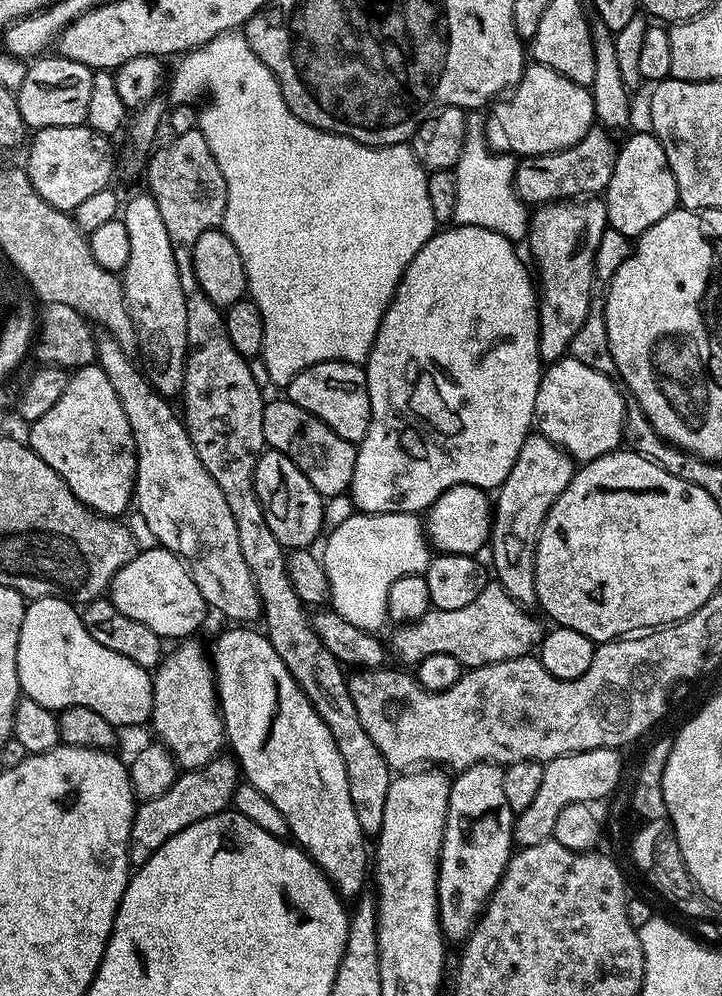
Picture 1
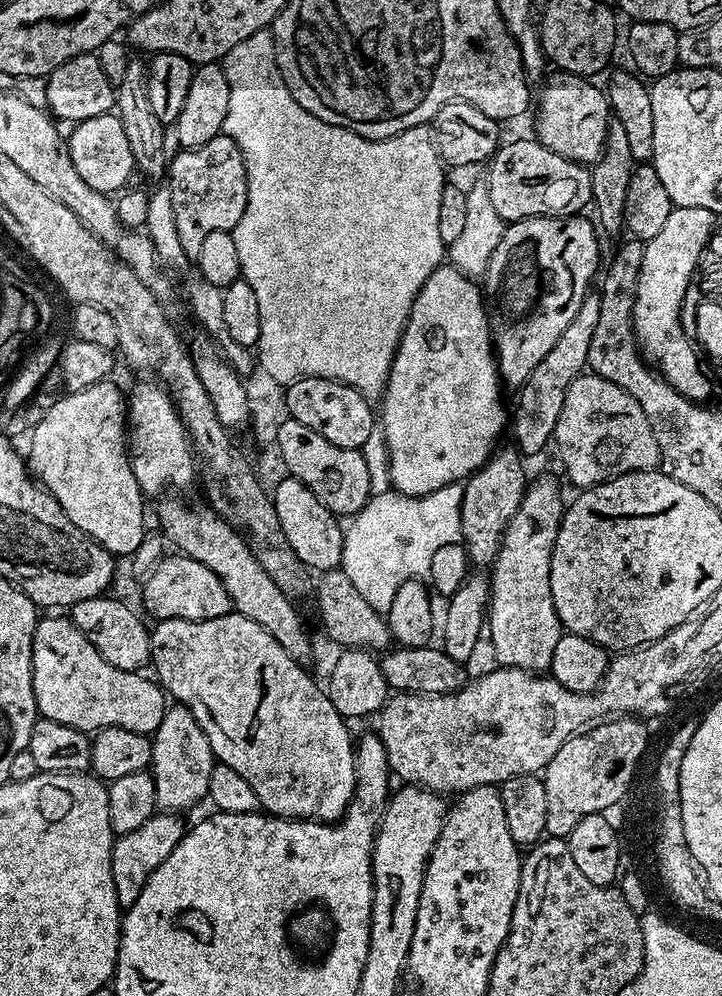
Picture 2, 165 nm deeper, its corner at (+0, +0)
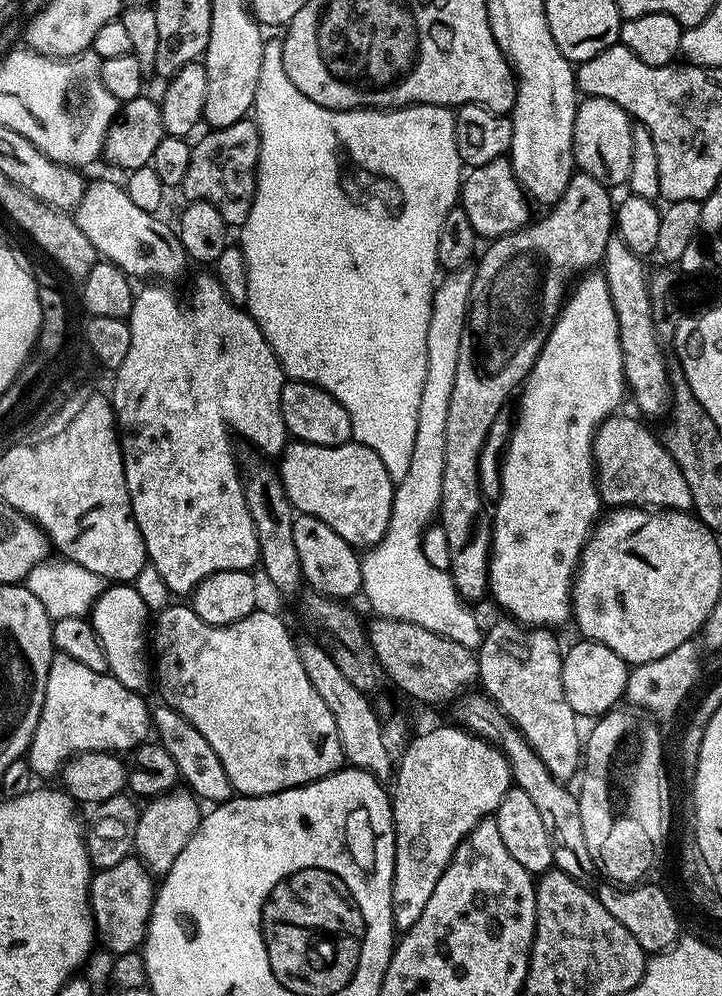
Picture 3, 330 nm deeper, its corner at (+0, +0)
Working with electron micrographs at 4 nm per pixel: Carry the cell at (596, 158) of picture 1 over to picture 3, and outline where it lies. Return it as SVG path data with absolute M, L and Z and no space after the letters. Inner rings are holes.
M504 158L471 169L462 184L462 207L466 218L470 218L470 226L474 226L477 237L484 239L485 236L488 242L525 227L530 220L528 204L529 197L517 182L511 163Z

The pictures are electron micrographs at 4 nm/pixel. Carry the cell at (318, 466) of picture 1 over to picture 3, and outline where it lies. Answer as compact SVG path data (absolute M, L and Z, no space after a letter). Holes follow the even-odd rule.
M292 442L285 447L282 459L278 464L280 481L297 513L326 522L357 550L371 548L388 533L394 481L374 450L355 442L339 448Z

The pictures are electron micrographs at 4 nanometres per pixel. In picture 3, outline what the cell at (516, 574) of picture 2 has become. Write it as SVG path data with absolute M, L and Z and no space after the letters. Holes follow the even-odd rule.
M511 618L500 619L504 620L482 636L478 649L479 683L484 683L483 691L512 719L512 725L542 758L553 778L568 782L582 768L582 732L580 736L581 721L570 702L566 702L562 686L562 647L547 628L521 626Z

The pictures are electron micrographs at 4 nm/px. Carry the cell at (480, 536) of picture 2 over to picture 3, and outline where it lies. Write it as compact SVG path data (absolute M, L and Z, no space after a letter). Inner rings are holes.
M577 171L573 175L572 180L568 183L568 188L564 191L564 197L551 209L549 216L544 216L540 221L529 223L523 228L519 228L516 232L511 232L505 236L499 236L496 240L491 241L487 245L488 249L483 249L482 255L479 257L478 263L475 265L474 271L476 277L472 283L472 304L468 308L468 331L464 334L462 342L462 350L458 354L458 374L454 378L454 394L450 394L450 414L446 414L446 450L444 451L444 477L442 478L442 494L440 495L440 510L438 513L438 524L446 530L446 538L450 542L450 562L452 580L456 583L456 589L459 590L461 597L465 601L480 600L483 596L489 595L488 591L488 562L492 558L492 518L490 508L486 503L486 497L483 487L480 483L480 461L484 450L484 444L488 441L488 435L492 433L493 428L497 427L500 411L504 408L504 403L508 399L517 395L518 389L527 380L530 370L536 364L536 359L540 356L544 344L548 340L548 336L552 332L556 320L560 317L560 309L563 308L566 297L570 292L570 285L573 283L577 274L583 273L585 270L592 268L601 263L604 259L604 251L608 243L614 239L614 200L612 204L612 196L609 189L602 182L598 182L590 174Z

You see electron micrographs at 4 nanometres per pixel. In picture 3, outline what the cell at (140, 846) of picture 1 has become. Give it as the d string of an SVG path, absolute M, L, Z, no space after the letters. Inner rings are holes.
M132 854L113 868L99 869L93 875L90 889L92 923L96 925L99 943L104 943L113 957L135 952L143 945L148 932L148 919L152 917L152 902L157 893L154 884L152 888L152 880L153 873Z

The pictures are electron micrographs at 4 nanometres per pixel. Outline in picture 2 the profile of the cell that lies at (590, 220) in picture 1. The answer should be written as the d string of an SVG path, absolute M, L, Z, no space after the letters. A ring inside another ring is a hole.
M588 294L578 306L578 314L574 314L574 322L566 326L562 338L554 342L550 354L534 366L530 378L526 378L524 384L519 385L520 397L516 405L510 408L510 436L514 441L521 457L536 456L544 447L549 447L550 441L556 434L558 414L562 412L562 402L566 398L566 390L588 368L588 355L590 354L590 342L594 338L594 330L598 327L598 310L600 309L600 297L596 294Z

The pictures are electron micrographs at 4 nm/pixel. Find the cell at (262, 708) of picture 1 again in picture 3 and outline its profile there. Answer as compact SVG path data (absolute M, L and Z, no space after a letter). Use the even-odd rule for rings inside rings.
M187 603L175 604L165 608L155 617L154 627L150 632L150 648L154 653L154 680L156 684L160 683L160 696L164 699L161 701L178 714L182 714L182 718L189 720L194 730L198 730L198 734L202 734L202 738L206 738L206 742L214 746L214 754L218 754L233 789L240 796L269 796L287 788L302 788L305 784L313 784L316 780L326 778L332 772L341 771L345 758L342 742L338 738L338 726L334 722L334 714L326 710L326 702L322 702L318 690L310 686L310 678L306 678L306 669L302 667L300 661L297 641L292 641L283 618L275 616L272 612L257 610L233 624L208 624L202 618L198 618L196 611Z

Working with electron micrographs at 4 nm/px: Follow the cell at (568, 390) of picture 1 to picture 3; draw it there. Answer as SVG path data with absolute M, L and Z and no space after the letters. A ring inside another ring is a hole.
M609 416L592 442L601 501L612 504L608 506L651 506L656 510L688 512L692 508L692 495L686 478L682 478L682 470L664 448L661 437L633 416Z

